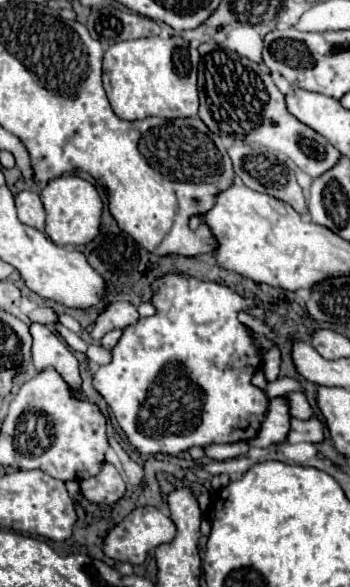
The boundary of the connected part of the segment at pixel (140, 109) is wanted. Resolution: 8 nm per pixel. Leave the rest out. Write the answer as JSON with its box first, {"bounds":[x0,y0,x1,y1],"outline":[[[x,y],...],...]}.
{"bounds":[104,38,200,120],"outline":[[[138,38],[128,42],[118,42],[116,46],[110,46],[104,54],[104,88],[108,94],[108,100],[112,104],[112,110],[122,120],[142,120],[148,116],[160,116],[160,118],[194,118],[198,116],[198,62],[200,54],[198,50],[192,50],[190,44],[180,38]]]}

